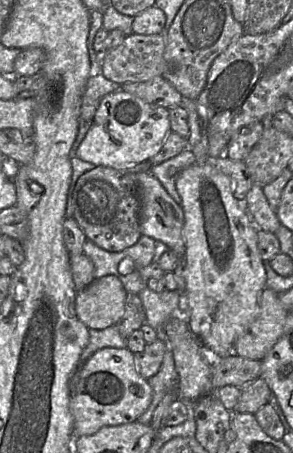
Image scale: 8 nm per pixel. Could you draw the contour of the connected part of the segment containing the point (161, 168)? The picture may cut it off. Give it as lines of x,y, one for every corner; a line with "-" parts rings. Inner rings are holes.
186,148
175,157
172,157
160,164
152,165
150,172
162,184
171,198
181,205
181,198
176,189
176,179
181,171
195,163
195,157

